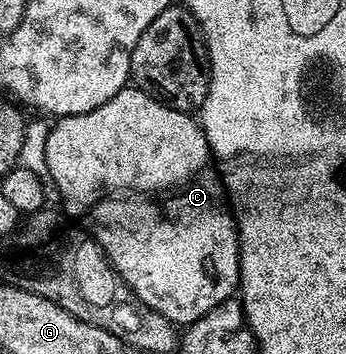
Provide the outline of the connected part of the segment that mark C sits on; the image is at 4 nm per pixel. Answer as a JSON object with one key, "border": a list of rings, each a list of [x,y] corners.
{"border":[[[128,85],[113,97],[109,97],[105,105],[97,105],[97,109],[89,113],[56,118],[51,123],[51,132],[45,141],[45,161],[51,170],[51,183],[59,186],[64,212],[67,210],[71,215],[83,215],[100,199],[100,203],[95,207],[95,242],[103,248],[103,254],[107,256],[115,272],[129,285],[136,299],[164,315],[170,323],[186,325],[197,321],[202,315],[209,313],[209,309],[221,305],[236,294],[239,285],[239,230],[235,227],[235,217],[229,210],[222,178],[211,158],[211,150],[205,141],[205,133],[199,126],[198,118],[192,117],[186,111],[178,111],[158,103],[153,96],[147,95],[134,85]]]}

